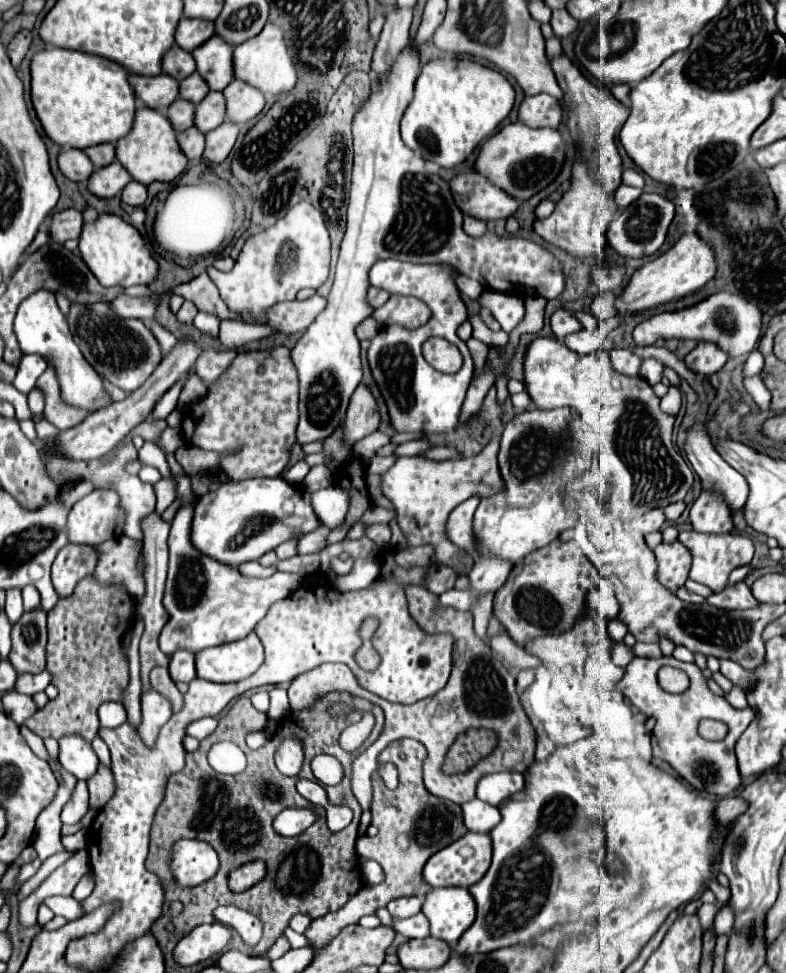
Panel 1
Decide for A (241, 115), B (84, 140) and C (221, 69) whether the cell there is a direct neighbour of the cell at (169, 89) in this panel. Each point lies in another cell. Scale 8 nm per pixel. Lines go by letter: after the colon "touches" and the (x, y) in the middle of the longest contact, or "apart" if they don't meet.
A: apart
B: touches (132, 88)
C: apart

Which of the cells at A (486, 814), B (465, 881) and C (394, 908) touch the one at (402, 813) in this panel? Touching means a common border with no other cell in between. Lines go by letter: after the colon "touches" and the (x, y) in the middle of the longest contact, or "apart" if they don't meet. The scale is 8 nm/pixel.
A: touches (462, 818)
B: touches (436, 853)
C: touches (404, 896)

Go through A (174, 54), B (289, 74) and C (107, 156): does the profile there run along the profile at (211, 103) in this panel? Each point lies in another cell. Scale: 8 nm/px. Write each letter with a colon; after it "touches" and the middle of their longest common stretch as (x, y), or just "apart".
A: apart
B: apart
C: apart

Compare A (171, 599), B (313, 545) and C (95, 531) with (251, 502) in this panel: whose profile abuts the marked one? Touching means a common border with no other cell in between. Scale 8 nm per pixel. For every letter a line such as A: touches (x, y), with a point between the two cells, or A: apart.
A: touches (200, 550)
B: touches (308, 532)
C: apart

